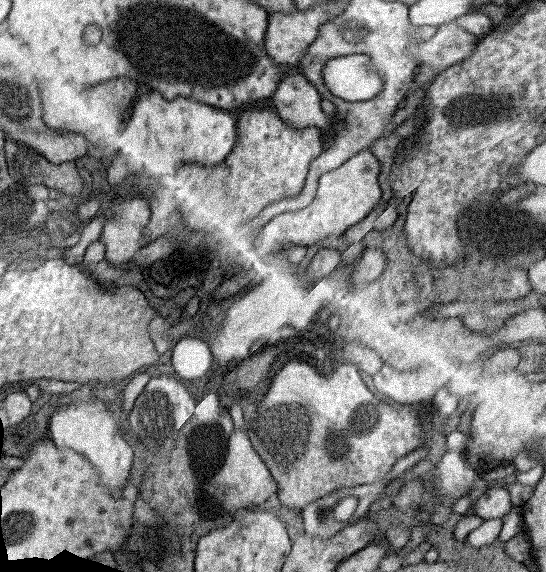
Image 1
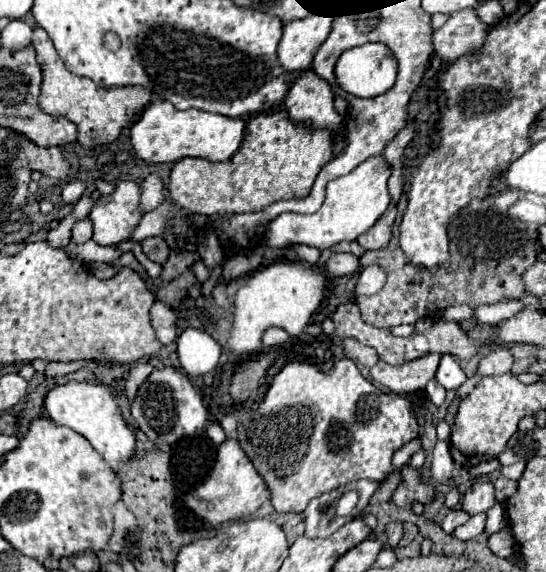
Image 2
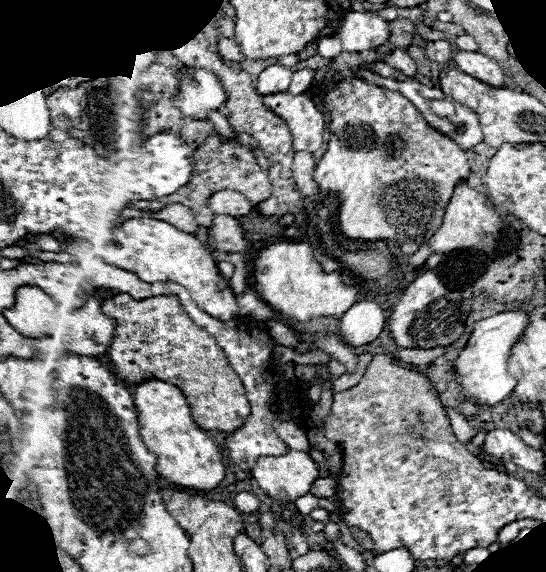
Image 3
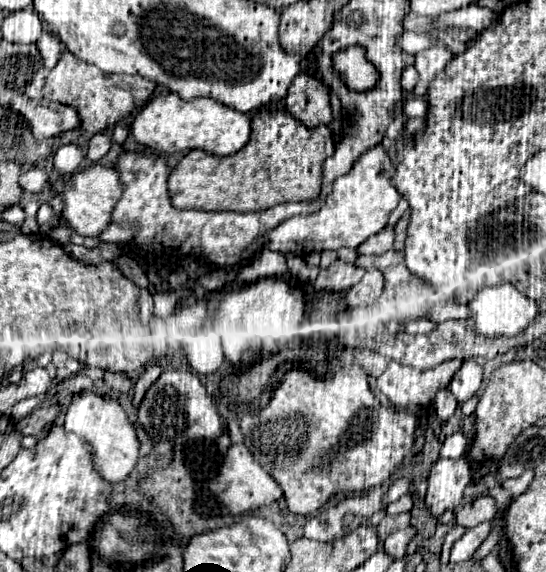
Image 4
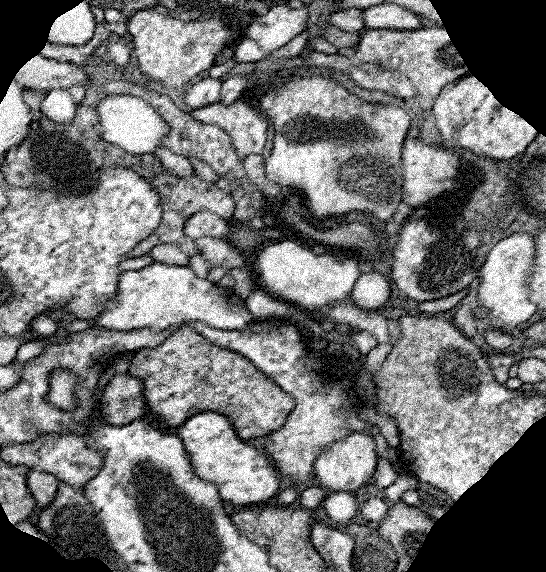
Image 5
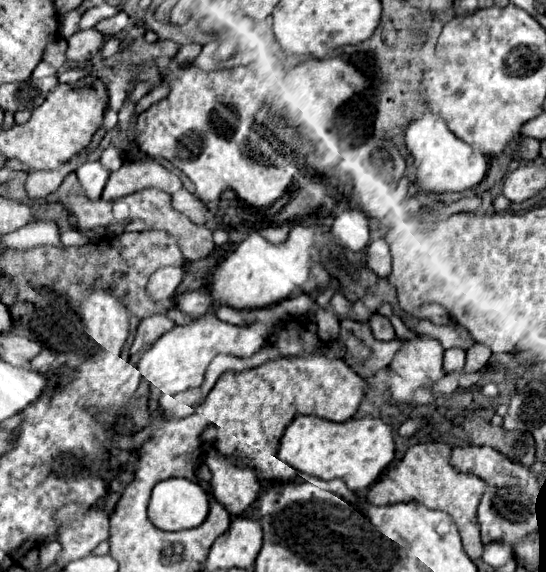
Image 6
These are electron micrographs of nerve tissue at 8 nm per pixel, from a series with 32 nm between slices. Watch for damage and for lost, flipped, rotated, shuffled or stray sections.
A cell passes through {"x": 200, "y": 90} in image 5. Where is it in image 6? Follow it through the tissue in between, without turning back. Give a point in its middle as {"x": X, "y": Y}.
{"x": 91, "y": 176}

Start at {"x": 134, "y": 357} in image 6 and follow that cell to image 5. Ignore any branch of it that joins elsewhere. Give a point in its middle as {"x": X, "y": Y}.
{"x": 171, "y": 252}

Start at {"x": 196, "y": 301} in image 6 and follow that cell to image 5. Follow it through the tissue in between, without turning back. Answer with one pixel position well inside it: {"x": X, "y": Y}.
{"x": 217, "y": 251}

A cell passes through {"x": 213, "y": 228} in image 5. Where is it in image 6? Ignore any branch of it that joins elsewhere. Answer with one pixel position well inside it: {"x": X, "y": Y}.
{"x": 159, "y": 286}

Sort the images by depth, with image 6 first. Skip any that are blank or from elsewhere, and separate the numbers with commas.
6, 2, 1, 3, 4, 5

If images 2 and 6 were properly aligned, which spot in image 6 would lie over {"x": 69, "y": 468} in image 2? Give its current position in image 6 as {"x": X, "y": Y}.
{"x": 472, "y": 99}

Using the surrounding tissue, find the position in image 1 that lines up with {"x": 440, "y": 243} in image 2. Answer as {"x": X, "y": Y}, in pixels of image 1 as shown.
{"x": 447, "y": 232}

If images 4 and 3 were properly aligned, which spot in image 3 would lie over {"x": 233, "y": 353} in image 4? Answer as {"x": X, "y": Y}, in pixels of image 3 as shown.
{"x": 351, "y": 295}

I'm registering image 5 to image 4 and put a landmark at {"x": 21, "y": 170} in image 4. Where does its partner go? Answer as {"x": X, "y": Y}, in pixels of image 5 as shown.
{"x": 380, "y": 526}

